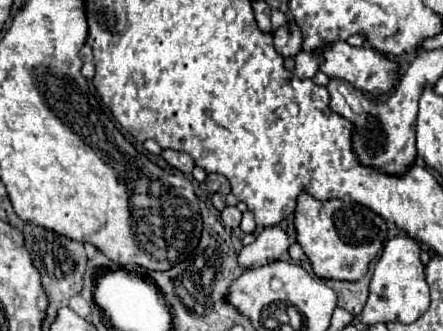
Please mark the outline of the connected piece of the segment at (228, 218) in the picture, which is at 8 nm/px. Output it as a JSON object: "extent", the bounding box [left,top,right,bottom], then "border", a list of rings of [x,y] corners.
{"extent":[222,206,242,228],"border":[[[226,206],[226,208],[222,210],[222,222],[224,222],[226,228],[236,228],[236,226],[240,224],[240,218],[242,218],[242,214],[240,214],[238,208]]]}

